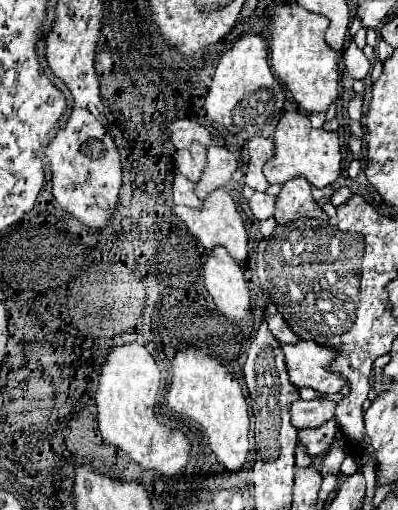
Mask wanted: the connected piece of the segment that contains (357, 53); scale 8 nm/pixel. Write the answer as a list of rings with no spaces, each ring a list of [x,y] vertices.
[[[353,40],[349,42],[343,58],[345,58],[345,70],[347,70],[355,80],[363,80],[363,78],[369,74],[371,64],[369,64],[367,56],[363,54],[363,50],[357,48],[357,44],[355,44]]]

